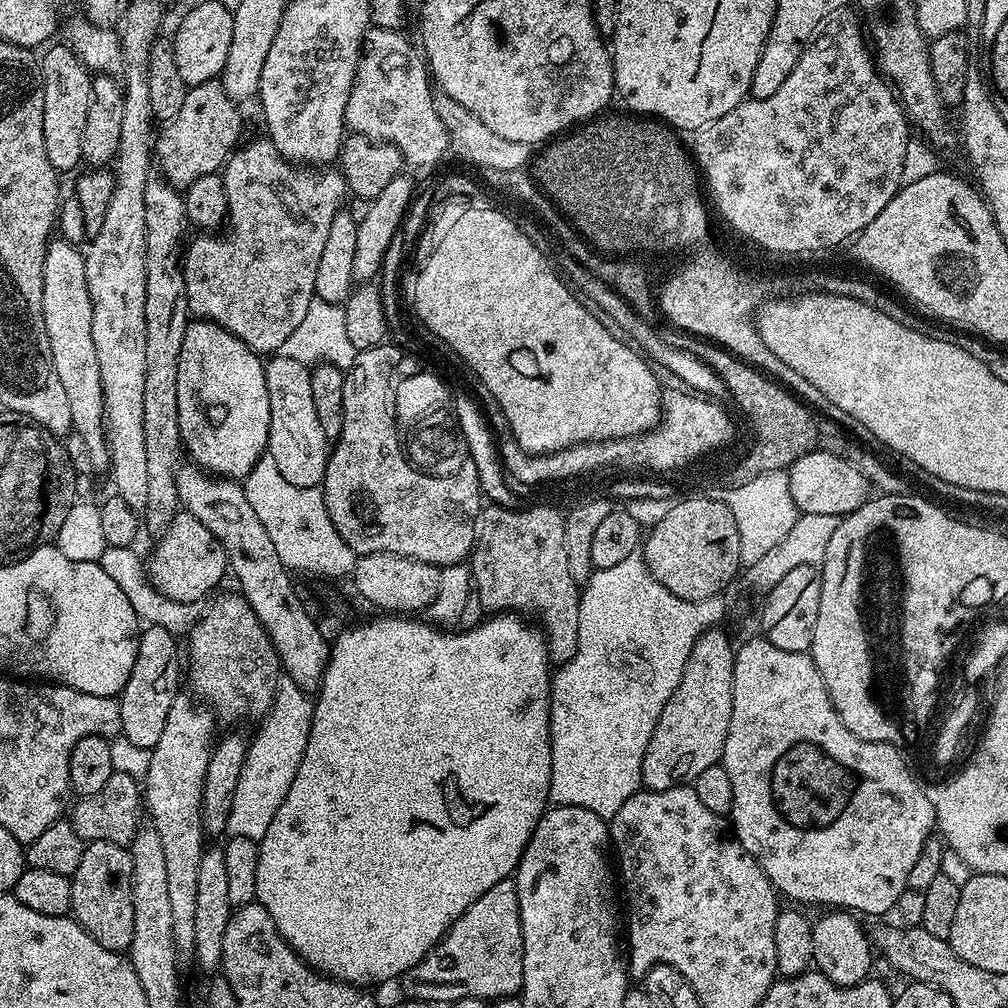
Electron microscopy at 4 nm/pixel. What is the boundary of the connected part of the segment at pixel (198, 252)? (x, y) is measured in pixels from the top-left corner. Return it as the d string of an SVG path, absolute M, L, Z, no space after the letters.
M267 138L252 140L249 144L247 142L241 143L228 157L222 169L222 175L226 186L226 202L228 203L228 218L226 227L223 229L223 232L225 231L224 236L216 236L220 234L196 234L200 236L194 237L192 241L189 239L182 252L188 310L193 317L212 320L218 326L230 330L230 334L234 334L239 340L246 342L246 346L250 346L253 352L257 354L265 354L264 352L276 354L282 342L301 325L306 310L309 309L312 300L316 299L314 278L318 278L318 262L322 262L322 250L326 247L330 222L334 222L334 214L341 211L342 205L345 203L346 185L344 176L332 166L297 166L282 154L278 154L278 150Z

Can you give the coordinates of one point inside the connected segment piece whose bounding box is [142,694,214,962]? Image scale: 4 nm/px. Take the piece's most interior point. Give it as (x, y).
(172, 791)

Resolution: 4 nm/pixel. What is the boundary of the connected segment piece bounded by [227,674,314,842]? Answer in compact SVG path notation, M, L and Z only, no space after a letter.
M287 674L281 675L280 685L276 688L276 697L272 699L267 715L259 721L260 729L257 730L256 737L251 737L246 762L242 762L242 774L238 774L234 803L230 805L230 822L227 830L229 837L250 838L258 842L266 834L270 822L274 822L274 814L278 814L278 806L282 806L286 794L290 794L290 782L294 782L294 774L298 774L298 766L302 766L306 742L310 742L313 703L313 697L309 693L302 691Z

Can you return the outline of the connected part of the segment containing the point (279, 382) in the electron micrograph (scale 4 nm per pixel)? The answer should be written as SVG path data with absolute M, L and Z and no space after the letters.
M276 354L265 363L264 377L266 378L266 394L270 394L270 434L268 435L267 455L274 458L278 471L281 472L282 478L286 478L286 482L303 488L321 487L328 465L330 442L326 434L322 434L322 425L318 423L318 413L314 411L309 365L298 362L292 357L282 357Z

